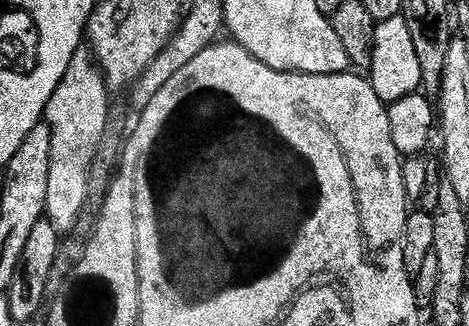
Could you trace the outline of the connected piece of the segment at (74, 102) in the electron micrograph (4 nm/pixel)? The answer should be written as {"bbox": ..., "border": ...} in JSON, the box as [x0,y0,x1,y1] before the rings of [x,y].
{"bbox":[43,49,110,232],"border":[[[91,49],[74,52],[62,84],[54,88],[50,104],[44,110],[43,121],[50,128],[50,184],[46,187],[45,215],[54,228],[67,232],[78,224],[78,212],[86,204],[86,188],[90,188],[90,168],[106,132],[110,109],[110,91],[104,74],[96,65]]]}

